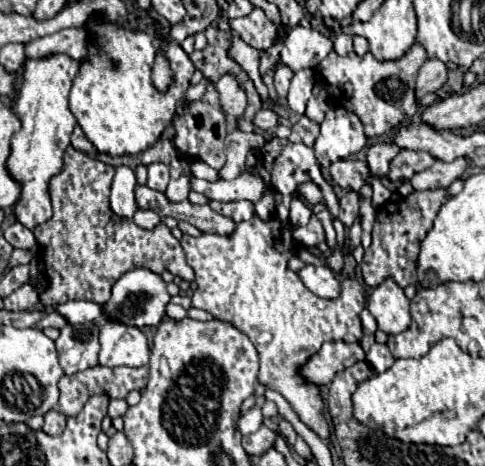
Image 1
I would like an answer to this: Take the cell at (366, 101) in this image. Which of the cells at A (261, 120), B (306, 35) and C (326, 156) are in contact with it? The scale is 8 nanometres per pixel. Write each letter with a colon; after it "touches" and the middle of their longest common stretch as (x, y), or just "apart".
A: apart
B: touches (323, 59)
C: touches (355, 115)

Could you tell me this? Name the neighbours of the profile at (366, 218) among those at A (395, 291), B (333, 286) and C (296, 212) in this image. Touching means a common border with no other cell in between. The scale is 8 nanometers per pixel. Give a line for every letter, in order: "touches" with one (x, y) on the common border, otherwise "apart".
A: apart
B: apart
C: apart

